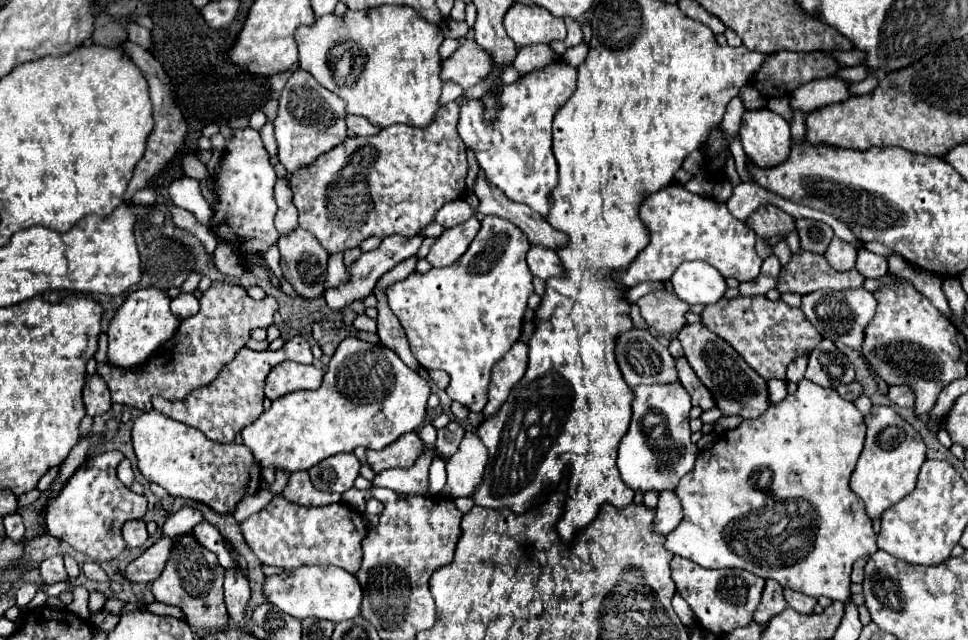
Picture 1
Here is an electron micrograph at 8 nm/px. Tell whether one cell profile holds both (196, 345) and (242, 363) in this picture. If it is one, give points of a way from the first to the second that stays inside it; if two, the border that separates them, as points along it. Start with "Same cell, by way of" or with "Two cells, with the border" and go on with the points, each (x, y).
Two cells, with the border (198, 389), (216, 380), (220, 369), (223, 369), (225, 364), (232, 361), (236, 353), (245, 346)

